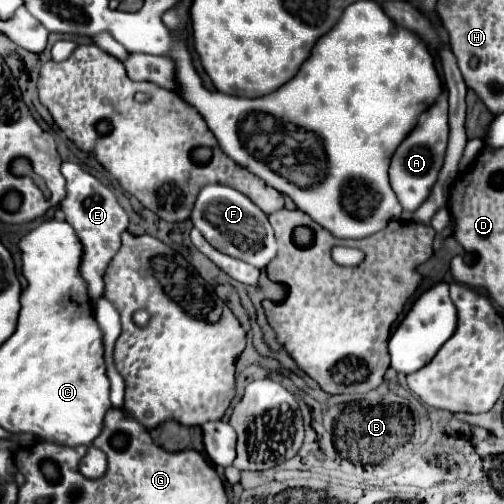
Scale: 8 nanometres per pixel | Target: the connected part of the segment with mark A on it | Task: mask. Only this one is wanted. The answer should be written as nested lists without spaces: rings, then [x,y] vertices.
[[[444,89],[442,99],[420,119],[420,123],[414,127],[414,131],[402,141],[402,145],[396,149],[390,165],[390,185],[404,207],[404,211],[416,211],[430,195],[438,173],[444,165],[446,155],[446,143],[448,143],[448,95]]]

